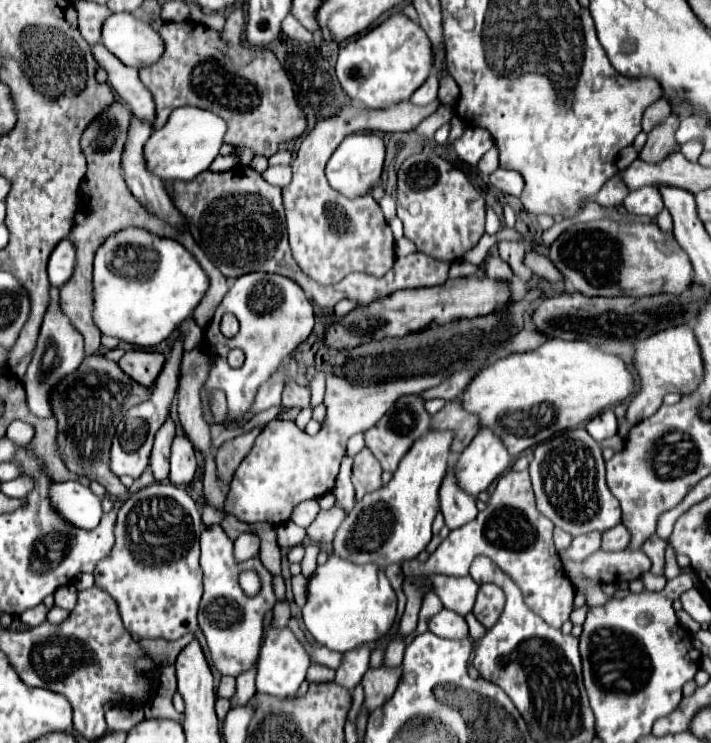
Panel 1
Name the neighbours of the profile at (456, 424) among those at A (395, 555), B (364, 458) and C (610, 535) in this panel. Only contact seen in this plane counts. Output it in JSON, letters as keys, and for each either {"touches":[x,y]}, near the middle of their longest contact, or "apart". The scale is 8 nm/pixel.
{"A":{"touches":[453,436]},"B":"apart","C":"apart"}

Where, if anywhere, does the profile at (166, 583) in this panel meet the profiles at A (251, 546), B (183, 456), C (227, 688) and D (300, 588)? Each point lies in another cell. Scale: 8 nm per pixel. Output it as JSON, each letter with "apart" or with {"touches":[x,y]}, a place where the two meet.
{"A":"apart","B":{"touches":[176,484]},"C":"apart","D":"apart"}

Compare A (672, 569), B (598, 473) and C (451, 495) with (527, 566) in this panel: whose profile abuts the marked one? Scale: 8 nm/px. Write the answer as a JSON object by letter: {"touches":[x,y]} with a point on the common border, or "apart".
{"A":"apart","B":{"touches":[536,504]},"C":{"touches":[465,523]}}

